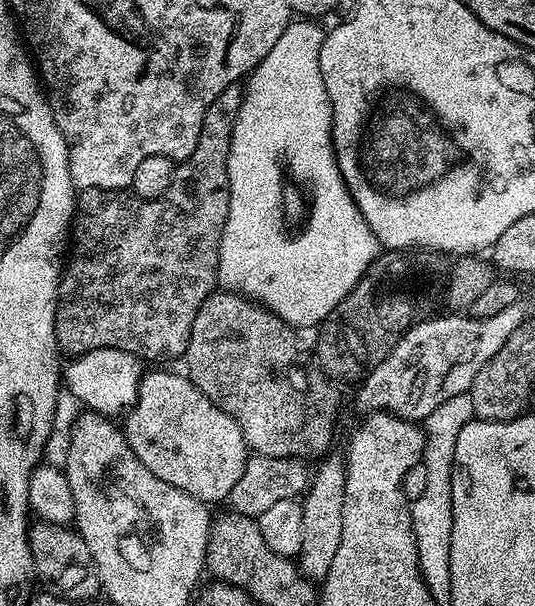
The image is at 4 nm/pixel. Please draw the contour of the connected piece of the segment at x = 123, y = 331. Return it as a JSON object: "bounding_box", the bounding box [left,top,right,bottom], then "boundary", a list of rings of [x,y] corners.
{"bounding_box":[55,85,244,360],"boundary":[[[236,85],[225,89],[209,109],[205,109],[205,121],[201,125],[201,137],[197,137],[197,149],[187,159],[182,160],[176,166],[173,173],[173,181],[169,189],[156,199],[140,200],[134,193],[121,191],[102,191],[101,189],[89,189],[79,191],[75,200],[75,213],[69,232],[69,254],[65,259],[65,266],[61,271],[59,281],[59,298],[55,300],[55,340],[59,343],[60,352],[74,357],[83,355],[87,351],[92,351],[98,347],[108,347],[109,349],[121,349],[134,355],[138,355],[140,360],[147,359],[175,359],[186,356],[189,337],[193,329],[193,317],[197,317],[197,309],[216,290],[219,278],[219,250],[221,249],[221,237],[225,233],[225,221],[229,217],[229,173],[227,172],[227,162],[229,161],[229,141],[233,137],[233,125],[237,121],[237,113],[243,104],[244,88]]]}

